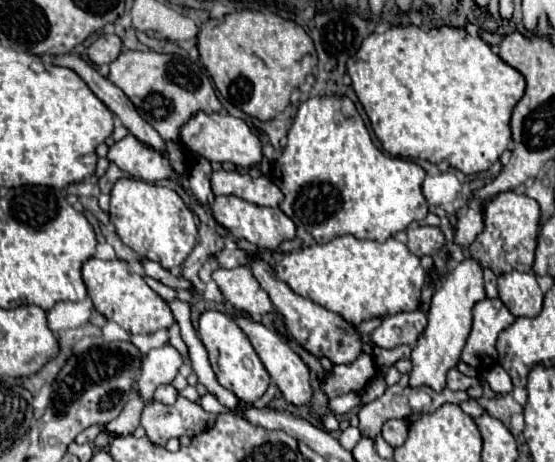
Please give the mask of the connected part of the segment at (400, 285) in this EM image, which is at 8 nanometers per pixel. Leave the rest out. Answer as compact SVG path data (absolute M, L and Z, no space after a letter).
M337 236L327 244L315 244L281 256L275 274L299 296L339 314L351 324L361 324L385 314L413 312L421 306L421 288L427 280L419 258L395 238L385 242Z

